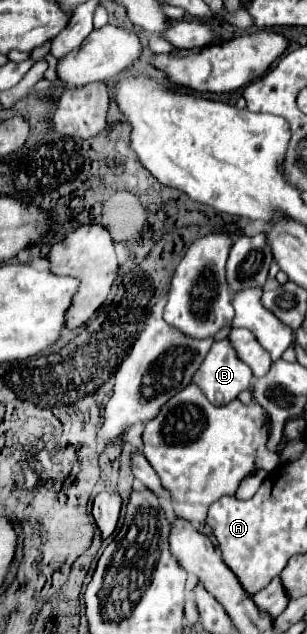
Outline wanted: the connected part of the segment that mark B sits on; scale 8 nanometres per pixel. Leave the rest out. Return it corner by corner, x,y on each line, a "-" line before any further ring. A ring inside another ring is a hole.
221,339
209,349
201,369
193,377
193,383
201,387
213,405
223,405
249,389
251,377
251,369
237,357
231,341

